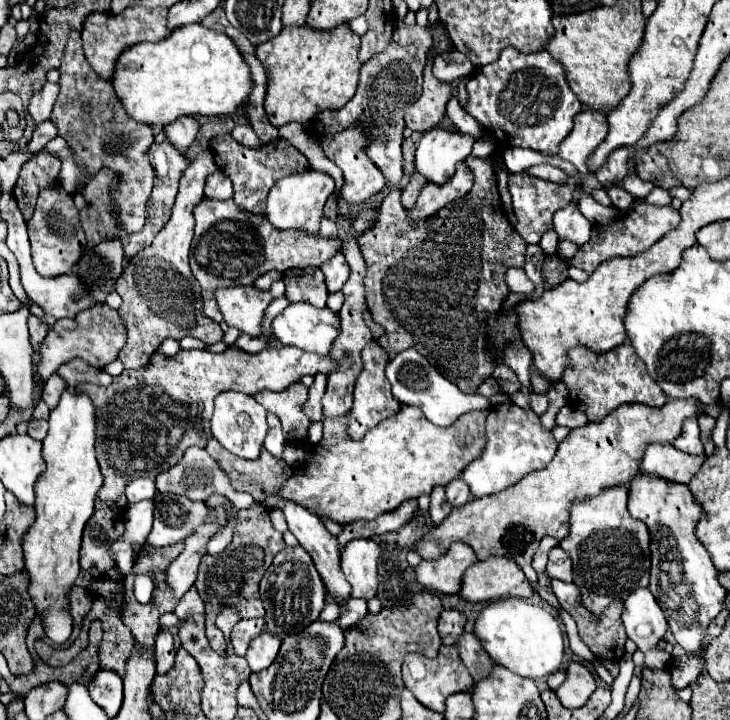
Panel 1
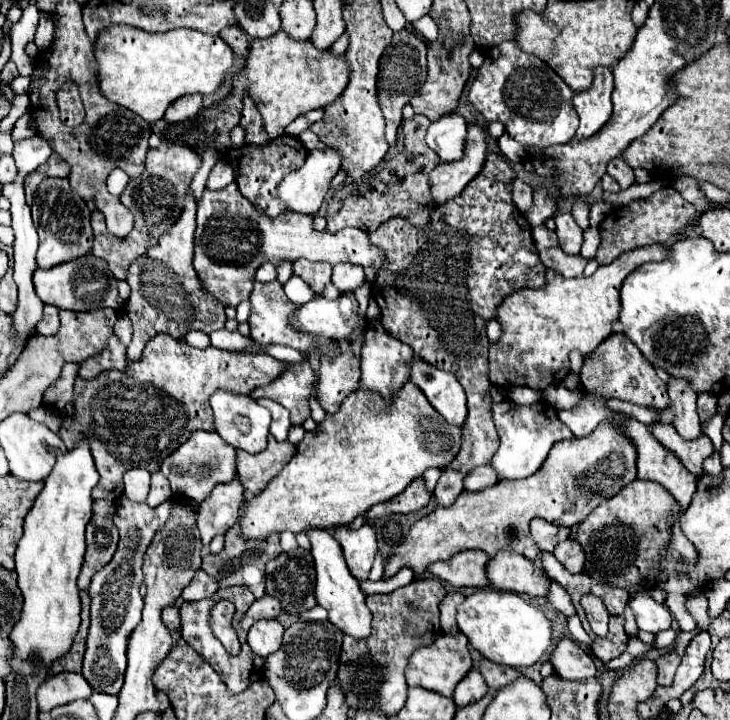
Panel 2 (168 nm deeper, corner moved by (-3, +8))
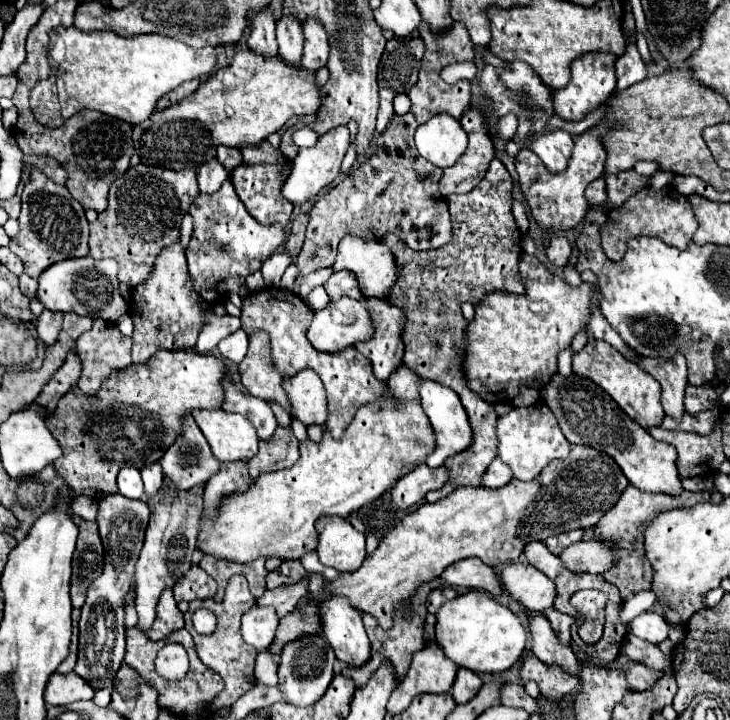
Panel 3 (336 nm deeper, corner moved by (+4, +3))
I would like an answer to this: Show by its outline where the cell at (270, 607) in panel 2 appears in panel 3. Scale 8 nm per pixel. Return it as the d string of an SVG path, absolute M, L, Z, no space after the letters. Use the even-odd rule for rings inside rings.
M309 575L293 587L277 587L271 591L267 589L263 593L263 597L257 599L257 605L271 605L271 607L275 607L279 617L285 617L291 611L295 611L299 601L307 595L307 585L309 585Z

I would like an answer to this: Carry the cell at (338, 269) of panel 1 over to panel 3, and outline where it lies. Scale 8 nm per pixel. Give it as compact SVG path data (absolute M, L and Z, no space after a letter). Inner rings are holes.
M351 271L333 273L323 287L325 287L331 301L337 301L339 297L351 297L351 299L357 299L357 301L363 299L363 295L361 295L361 291L357 287L357 279L355 279L355 275Z

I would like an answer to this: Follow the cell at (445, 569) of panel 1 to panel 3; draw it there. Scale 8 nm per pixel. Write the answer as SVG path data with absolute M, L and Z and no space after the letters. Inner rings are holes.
M469 557L469 559L461 559L453 565L449 565L443 573L441 579L445 583L449 583L451 587L467 587L467 589L481 589L487 591L491 595L499 595L501 593L501 583L495 575L495 571L481 563L481 559L477 557Z

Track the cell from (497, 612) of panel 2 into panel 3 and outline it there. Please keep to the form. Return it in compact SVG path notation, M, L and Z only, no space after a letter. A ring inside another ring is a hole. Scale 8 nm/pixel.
M469 591L447 601L437 613L435 631L443 653L459 667L475 673L497 673L513 667L521 659L527 643L527 629L521 619L485 591Z

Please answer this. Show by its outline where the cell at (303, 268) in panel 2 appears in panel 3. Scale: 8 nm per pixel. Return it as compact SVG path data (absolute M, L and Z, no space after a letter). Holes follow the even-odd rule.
M407 113L403 117L395 115L391 119L391 123L387 125L385 133L381 133L377 139L377 153L371 155L369 159L365 159L361 165L357 165L353 169L353 173L349 173L343 181L339 181L339 185L335 185L331 191L327 191L325 195L321 195L317 199L317 203L313 205L313 209L309 213L305 243L303 243L303 249L295 263L301 275L309 275L317 269L331 267L335 261L337 243L343 235L357 235L365 241L381 241L383 235L395 233L405 243L409 243L409 245L413 243L415 251L443 247L449 241L451 221L449 221L447 201L437 191L437 183L439 183L443 171L439 167L433 167L427 159L421 159L421 155L417 153L417 147L413 141L415 129L417 129L417 121L411 113Z

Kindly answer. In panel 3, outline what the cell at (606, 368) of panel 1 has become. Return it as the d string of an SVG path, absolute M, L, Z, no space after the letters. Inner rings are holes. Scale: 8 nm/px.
M589 337L587 345L583 347L583 351L579 351L573 357L573 373L597 383L643 429L651 429L651 427L655 427L655 425L659 425L663 421L665 411L661 407L659 383L649 373L641 371L641 367L637 367L635 363L627 361L613 345Z

